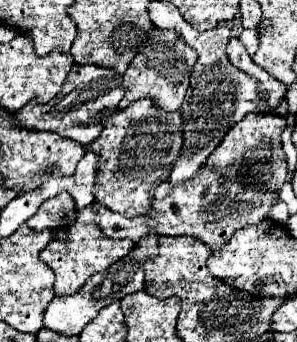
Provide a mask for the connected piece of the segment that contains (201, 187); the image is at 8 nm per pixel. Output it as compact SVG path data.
M207 165L197 171L195 177L191 177L185 183L171 185L171 183L161 183L155 191L155 201L153 201L153 215L151 217L135 217L135 219L125 219L119 213L103 213L103 207L97 203L91 205L91 211L79 211L77 221L83 223L97 223L101 231L113 239L131 239L133 243L139 243L147 235L169 235L169 237L181 237L181 235L191 235L195 239L201 239L207 243L211 249L219 249L227 243L227 239L233 235L233 231L261 223L271 219L271 205L279 201L277 191L265 189L265 187L243 187L239 183L237 171L231 169L227 173L219 173L217 169L209 169Z

